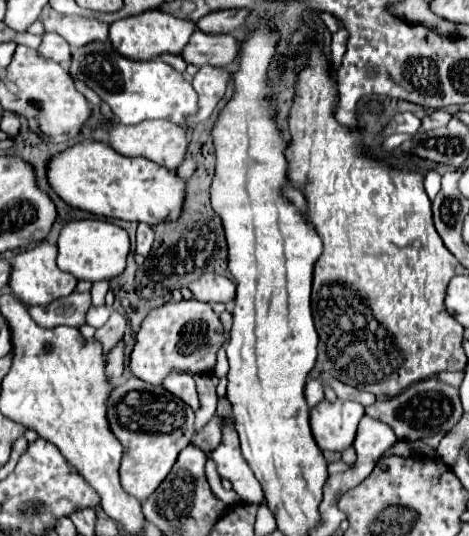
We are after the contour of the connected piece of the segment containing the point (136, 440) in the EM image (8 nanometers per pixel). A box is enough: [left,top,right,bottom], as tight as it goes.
[107,377,195,501]

